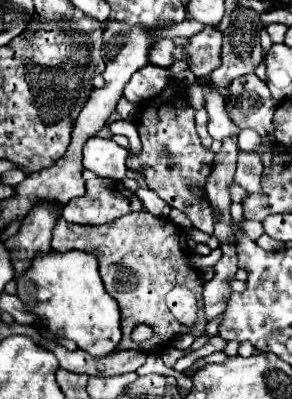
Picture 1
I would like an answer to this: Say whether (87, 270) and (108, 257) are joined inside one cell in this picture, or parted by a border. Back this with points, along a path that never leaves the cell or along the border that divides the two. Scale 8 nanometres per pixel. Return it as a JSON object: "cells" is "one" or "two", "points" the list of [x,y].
{"cells":"two","points":[[52,251],[69,252],[77,250],[94,255],[94,258],[97,258],[98,261],[103,285],[107,293],[117,300],[121,314]]}

